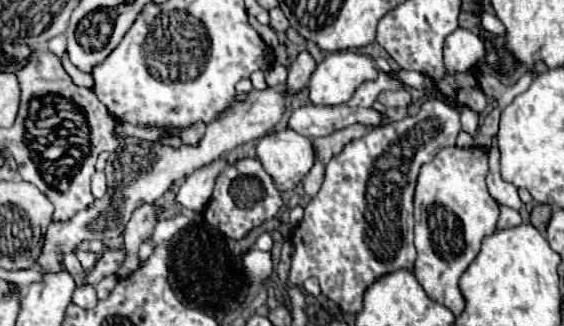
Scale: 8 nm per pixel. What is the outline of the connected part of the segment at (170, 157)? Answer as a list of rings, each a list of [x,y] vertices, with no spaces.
[[[267,87],[265,91],[253,89],[245,95],[243,101],[233,101],[217,121],[211,121],[207,125],[205,135],[199,139],[197,145],[179,145],[171,147],[161,141],[143,141],[137,137],[125,137],[121,145],[109,155],[109,163],[105,173],[111,173],[109,191],[103,199],[95,199],[85,211],[77,213],[69,221],[53,221],[45,235],[43,253],[37,261],[39,267],[47,271],[61,271],[63,257],[69,251],[75,251],[75,247],[85,239],[113,239],[119,237],[131,217],[131,213],[145,205],[159,199],[165,191],[169,191],[175,183],[181,183],[189,173],[209,165],[211,161],[219,159],[223,153],[235,149],[237,145],[243,145],[253,139],[261,139],[267,135],[281,119],[281,115],[287,109],[287,97],[289,93],[283,87]]]

